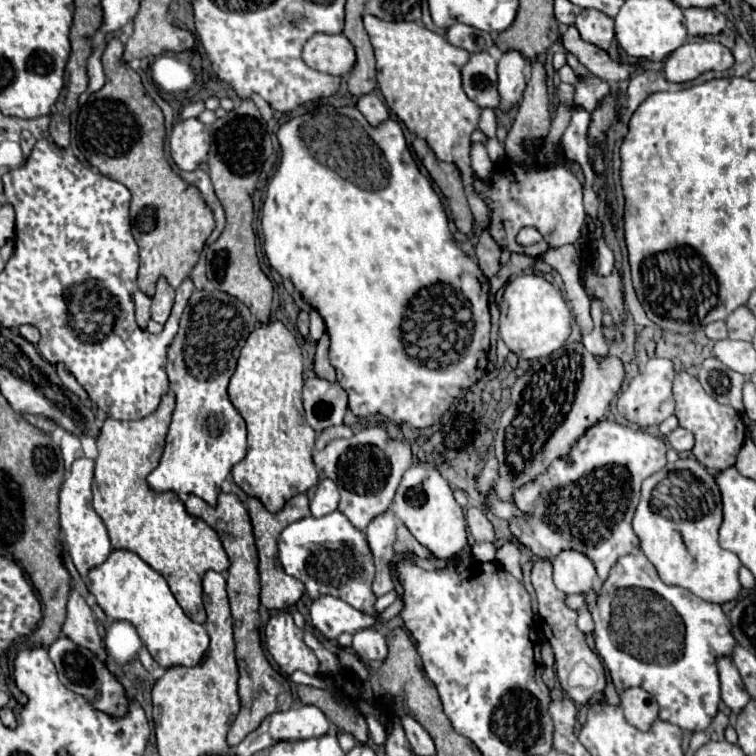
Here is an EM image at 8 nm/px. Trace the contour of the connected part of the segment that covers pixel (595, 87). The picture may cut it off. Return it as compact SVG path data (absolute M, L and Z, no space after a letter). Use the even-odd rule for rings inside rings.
M586 73L586 75L582 77L582 81L576 85L574 103L576 103L576 105L582 105L582 107L592 115L594 109L596 109L596 105L600 103L602 97L608 95L608 91L610 91L610 87L608 87L604 81L600 81L598 77Z

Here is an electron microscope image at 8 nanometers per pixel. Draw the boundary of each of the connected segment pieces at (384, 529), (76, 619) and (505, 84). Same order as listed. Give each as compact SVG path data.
M384 511L380 517L374 517L366 529L366 537L376 561L376 579L372 583L372 589L376 593L376 597L388 593L394 589L394 541L396 541L396 519L392 515L392 511Z
M72 589L68 599L68 617L62 625L62 633L72 639L76 645L86 647L100 657L100 661L106 661L106 651L102 651L102 637L98 633L96 619L92 615L92 609L88 603L78 595L76 589Z
M504 51L498 61L498 91L500 91L500 111L508 111L514 103L522 99L526 77L524 67L526 57L520 51Z

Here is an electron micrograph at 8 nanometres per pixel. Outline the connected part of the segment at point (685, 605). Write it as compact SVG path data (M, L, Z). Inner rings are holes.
M642 551L620 557L610 575L612 577L602 585L598 593L592 617L596 623L596 653L608 667L616 691L622 693L630 687L642 687L658 701L662 721L674 723L690 733L704 731L718 713L720 703L720 679L716 659L732 657L732 649L736 647L736 639L732 637L732 625L728 625L728 615L722 611L720 605L702 601L688 589L664 585L658 577L656 567Z

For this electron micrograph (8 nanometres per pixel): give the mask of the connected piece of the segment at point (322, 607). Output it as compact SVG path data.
M324 595L324 597L316 599L310 607L310 617L312 617L312 625L324 637L338 639L338 645L346 647L346 649L352 645L350 633L358 633L360 629L372 627L376 623L374 617L354 609L346 601L332 597L332 595Z

